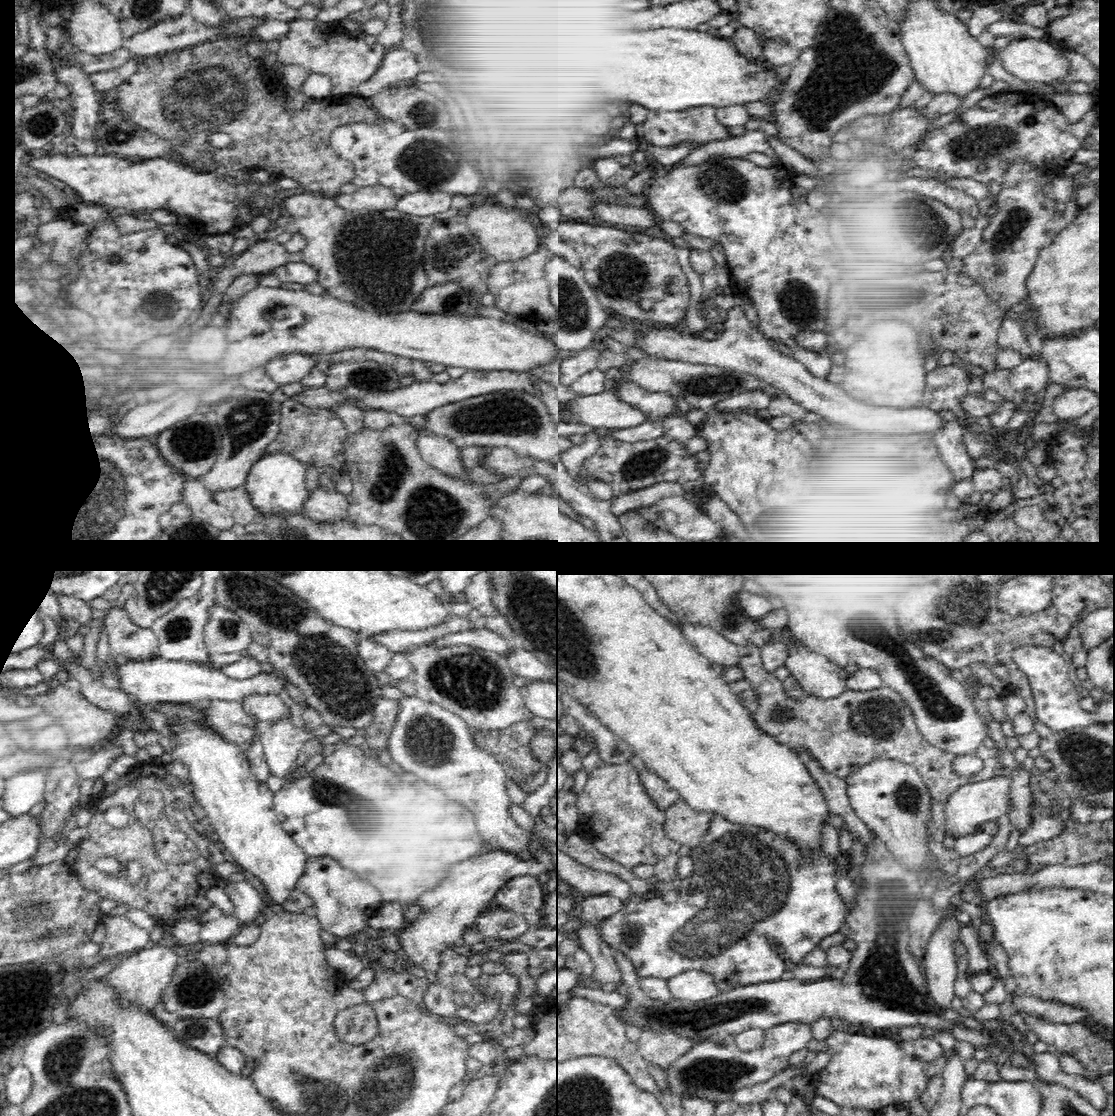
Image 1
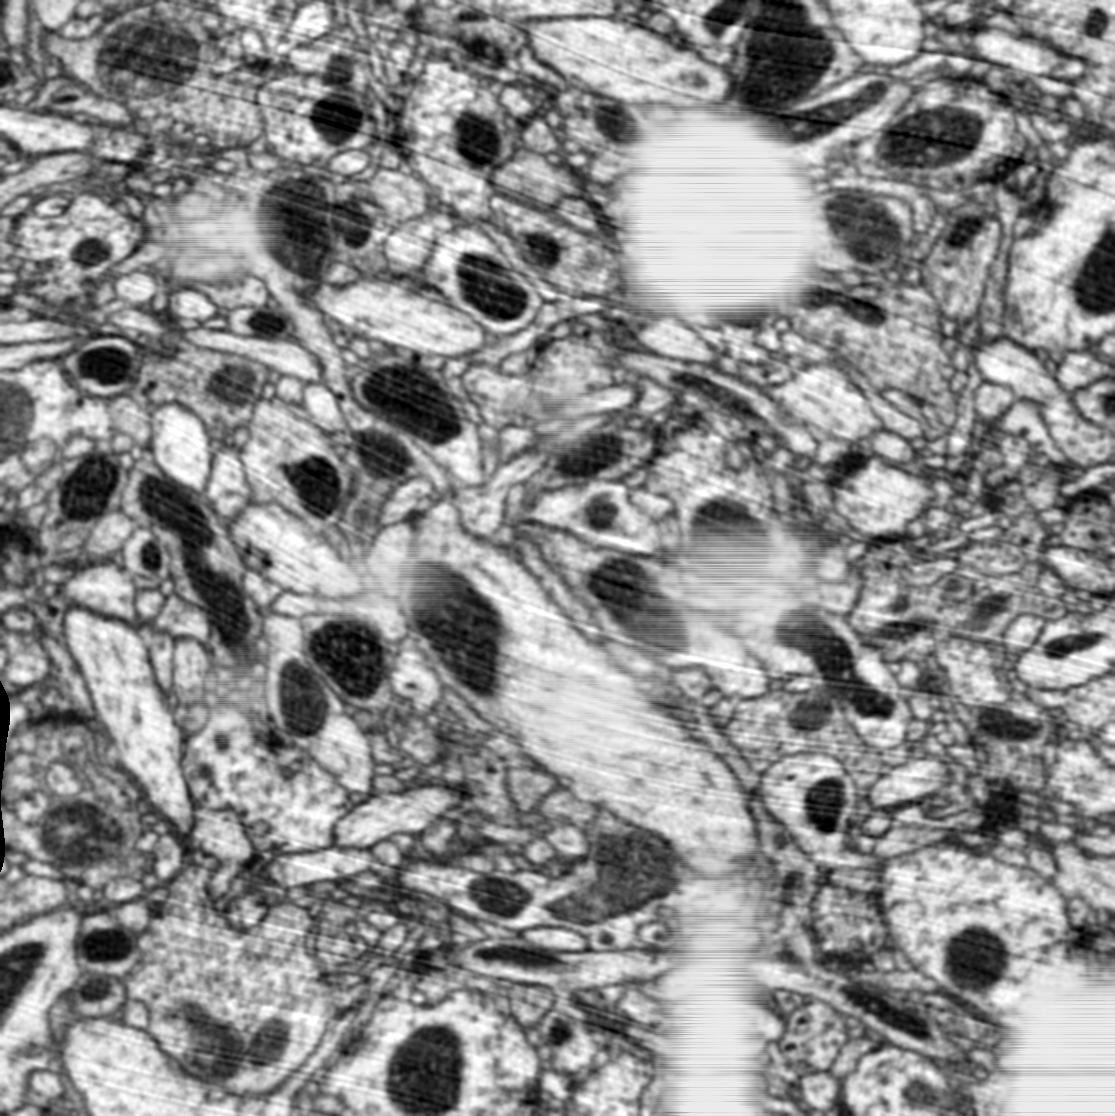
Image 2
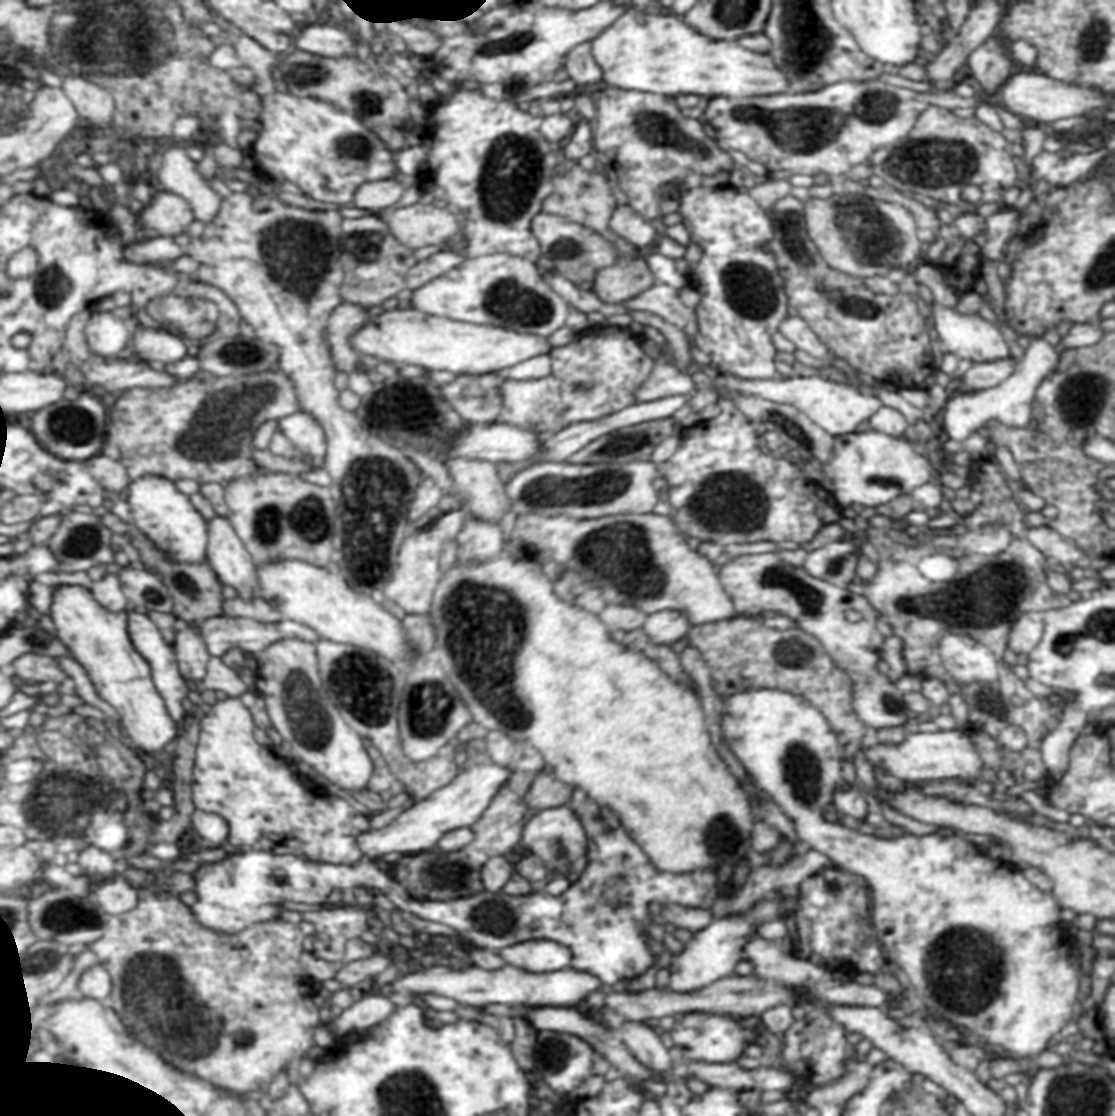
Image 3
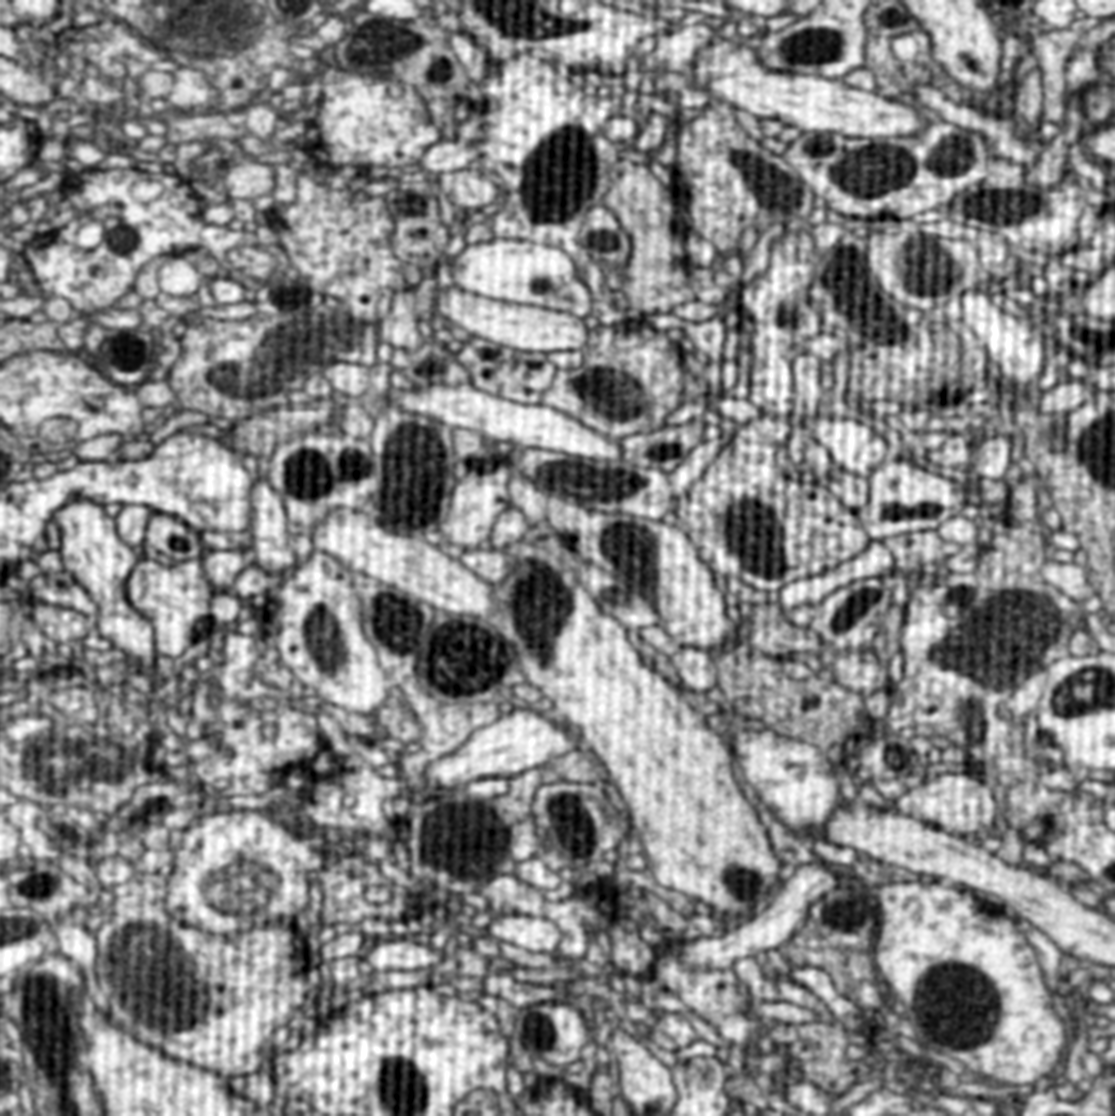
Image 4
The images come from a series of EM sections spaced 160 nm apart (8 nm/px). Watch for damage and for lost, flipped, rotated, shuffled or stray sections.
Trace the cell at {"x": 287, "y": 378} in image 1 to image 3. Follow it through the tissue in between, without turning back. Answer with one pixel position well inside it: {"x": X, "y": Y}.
{"x": 160, "y": 345}

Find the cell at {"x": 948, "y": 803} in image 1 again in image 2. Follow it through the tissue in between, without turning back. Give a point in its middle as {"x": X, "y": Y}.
{"x": 916, "y": 778}

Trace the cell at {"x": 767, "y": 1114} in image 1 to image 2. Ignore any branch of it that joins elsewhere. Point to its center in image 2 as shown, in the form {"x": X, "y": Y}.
{"x": 649, "y": 1098}

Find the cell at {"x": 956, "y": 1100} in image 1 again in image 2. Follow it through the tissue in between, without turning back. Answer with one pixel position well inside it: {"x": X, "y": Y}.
{"x": 820, "y": 1089}

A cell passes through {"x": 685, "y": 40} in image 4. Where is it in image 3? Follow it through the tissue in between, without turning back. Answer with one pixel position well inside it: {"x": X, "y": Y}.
{"x": 579, "y": 64}

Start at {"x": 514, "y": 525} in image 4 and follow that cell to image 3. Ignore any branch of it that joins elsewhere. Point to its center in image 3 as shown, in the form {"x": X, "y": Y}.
{"x": 478, "y": 541}

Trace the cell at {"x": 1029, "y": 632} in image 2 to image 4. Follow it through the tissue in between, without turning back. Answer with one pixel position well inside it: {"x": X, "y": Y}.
{"x": 1025, "y": 699}

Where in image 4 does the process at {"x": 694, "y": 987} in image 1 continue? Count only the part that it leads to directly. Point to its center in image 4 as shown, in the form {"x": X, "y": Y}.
{"x": 540, "y": 936}

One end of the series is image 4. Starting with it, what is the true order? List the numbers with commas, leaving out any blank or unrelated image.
4, 3, 2, 1

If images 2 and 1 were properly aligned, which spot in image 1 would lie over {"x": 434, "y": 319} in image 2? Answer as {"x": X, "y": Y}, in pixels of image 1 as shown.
{"x": 535, "y": 341}

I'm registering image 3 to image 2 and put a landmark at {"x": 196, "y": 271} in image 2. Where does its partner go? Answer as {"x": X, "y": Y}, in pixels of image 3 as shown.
{"x": 169, "y": 302}

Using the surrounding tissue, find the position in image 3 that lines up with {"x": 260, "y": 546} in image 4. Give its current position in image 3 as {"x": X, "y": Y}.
{"x": 234, "y": 606}

